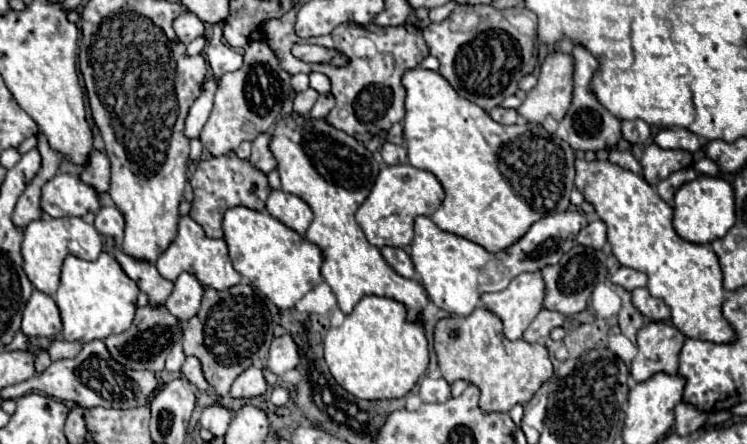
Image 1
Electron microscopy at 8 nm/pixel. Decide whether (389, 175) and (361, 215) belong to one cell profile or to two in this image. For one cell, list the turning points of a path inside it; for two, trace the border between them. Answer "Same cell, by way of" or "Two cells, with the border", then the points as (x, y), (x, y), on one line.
Same cell, by way of (379, 185), (373, 210)

